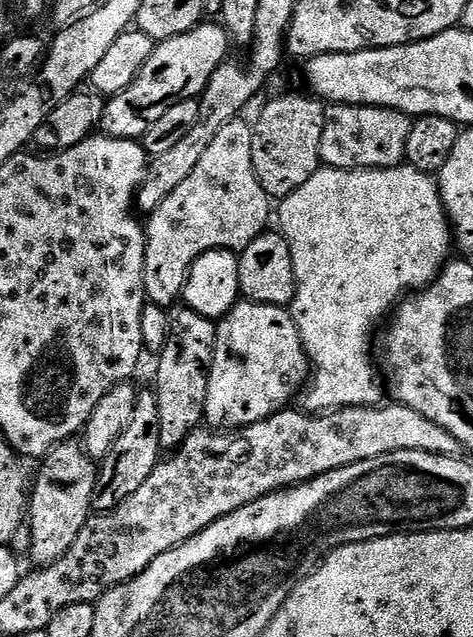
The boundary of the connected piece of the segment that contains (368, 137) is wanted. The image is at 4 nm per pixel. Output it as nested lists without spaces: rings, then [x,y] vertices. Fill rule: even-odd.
[[[331,104],[321,130],[320,161],[329,168],[398,168],[405,160],[405,142],[412,121],[392,108],[364,108],[354,104]]]

